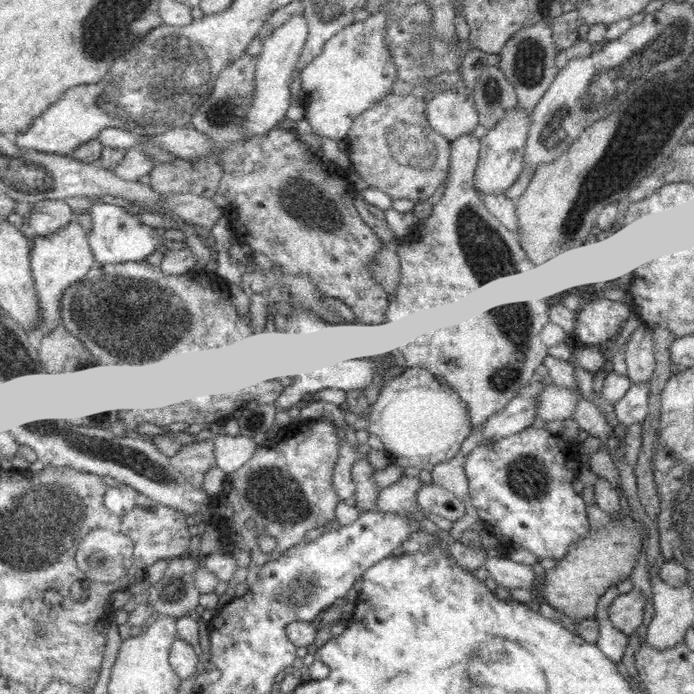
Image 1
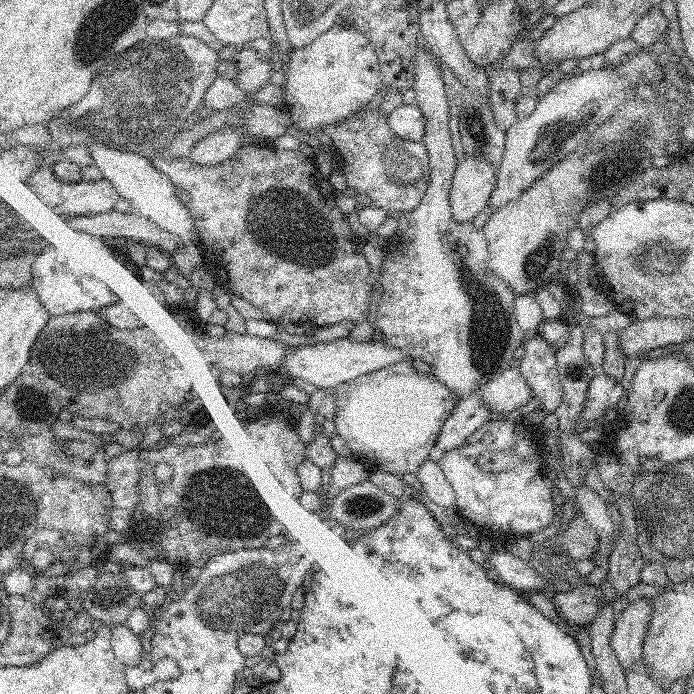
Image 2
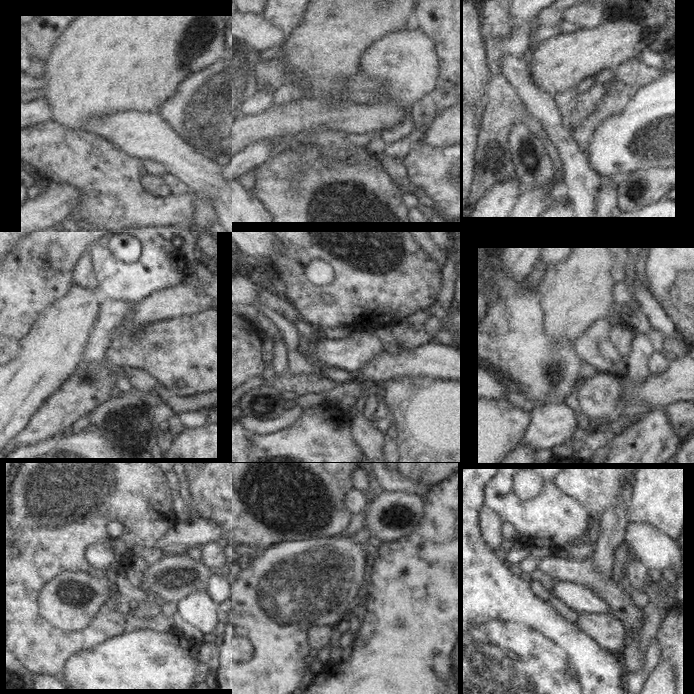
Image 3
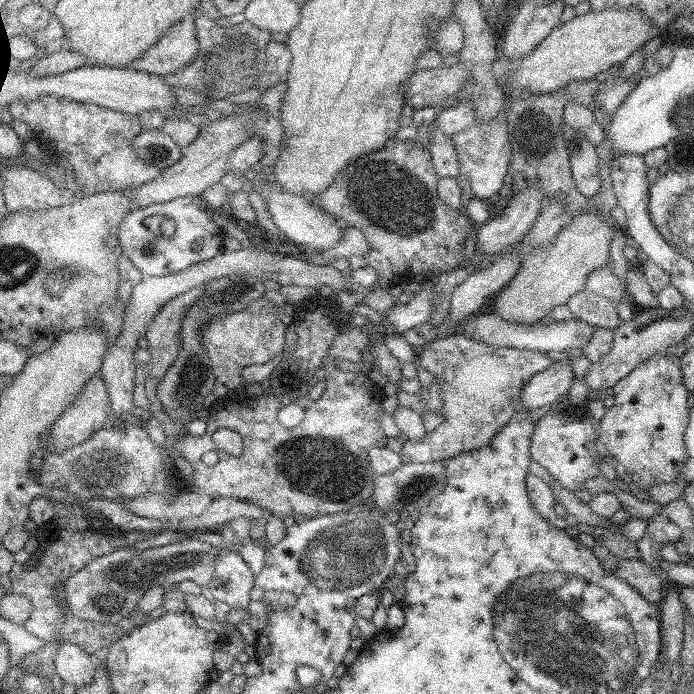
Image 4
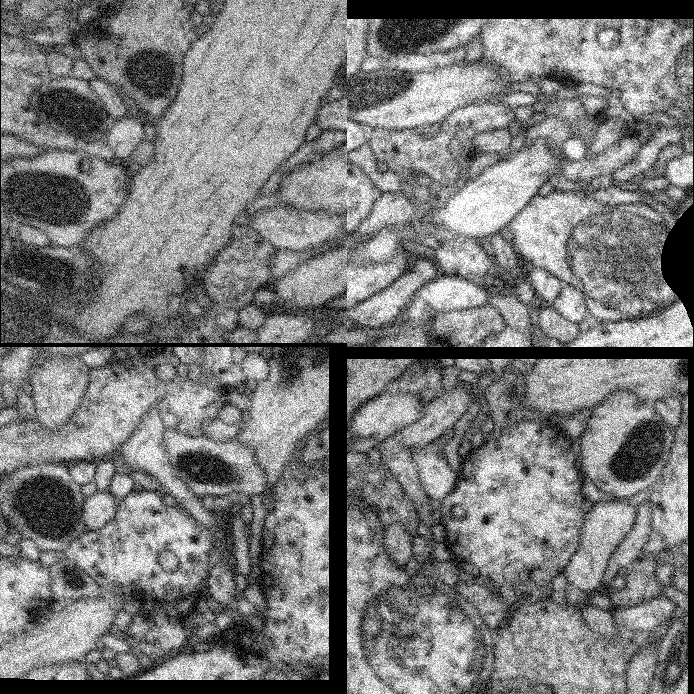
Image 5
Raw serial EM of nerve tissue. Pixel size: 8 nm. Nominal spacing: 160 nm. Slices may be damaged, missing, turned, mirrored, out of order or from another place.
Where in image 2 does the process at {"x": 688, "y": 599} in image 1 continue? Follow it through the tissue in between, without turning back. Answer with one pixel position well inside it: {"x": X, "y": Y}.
{"x": 628, "y": 634}

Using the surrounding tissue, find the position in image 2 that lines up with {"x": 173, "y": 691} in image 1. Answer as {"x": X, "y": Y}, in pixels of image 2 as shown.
{"x": 121, "y": 691}

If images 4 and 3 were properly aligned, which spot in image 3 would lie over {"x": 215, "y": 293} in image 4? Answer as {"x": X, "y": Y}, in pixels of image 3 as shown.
{"x": 175, "y": 315}

